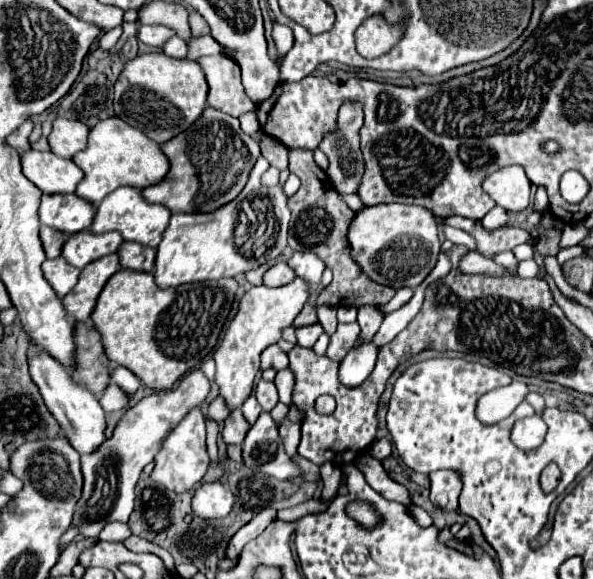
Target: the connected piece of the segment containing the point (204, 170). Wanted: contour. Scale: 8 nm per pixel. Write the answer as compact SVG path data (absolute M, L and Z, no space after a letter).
M207 107L185 133L163 143L161 149L171 161L171 171L163 181L141 193L147 201L163 205L171 213L209 213L227 205L243 191L247 177L261 155L259 143L241 131L239 119L211 107Z

